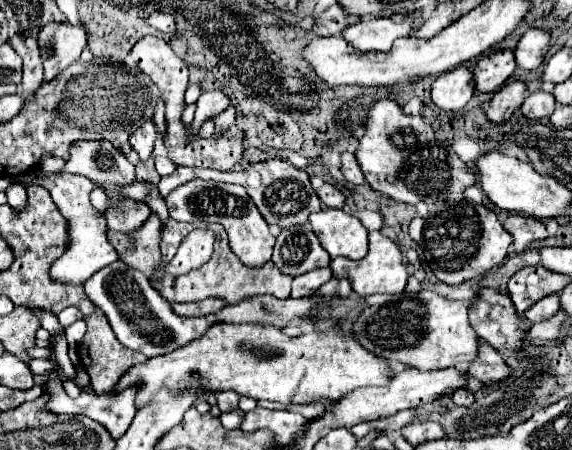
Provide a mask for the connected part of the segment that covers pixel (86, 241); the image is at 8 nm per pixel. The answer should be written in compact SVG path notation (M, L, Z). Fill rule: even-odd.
M26 174L26 176L22 176L22 180L24 180L26 186L28 184L40 184L44 188L48 188L50 194L52 194L52 200L60 208L62 216L68 218L68 222L70 222L70 246L52 264L52 268L50 268L52 280L82 284L94 272L112 264L118 258L112 242L106 236L106 218L100 216L100 212L94 210L90 200L88 200L88 194L96 188L96 184L92 184L92 180L88 180L84 176L74 176L74 174L50 174L50 176L44 176L44 178L34 178L34 176Z

